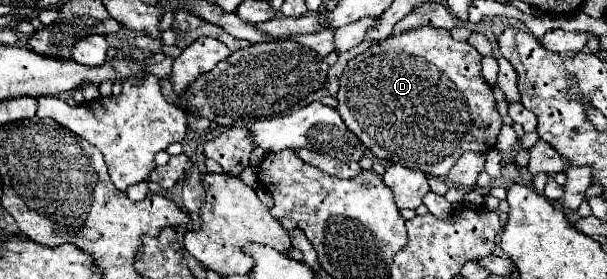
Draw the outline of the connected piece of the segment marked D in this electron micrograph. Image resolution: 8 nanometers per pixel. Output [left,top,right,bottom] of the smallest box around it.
[337,27,503,177]

